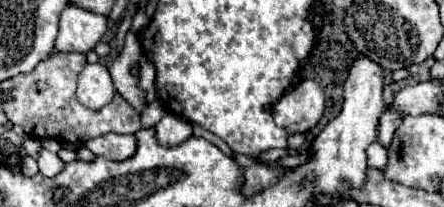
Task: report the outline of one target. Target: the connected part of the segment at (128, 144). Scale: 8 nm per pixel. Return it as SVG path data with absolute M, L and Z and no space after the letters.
M105 134L93 140L87 140L85 146L95 154L95 156L103 156L107 160L113 162L123 162L129 160L131 156L135 156L137 150L137 138L133 134Z

